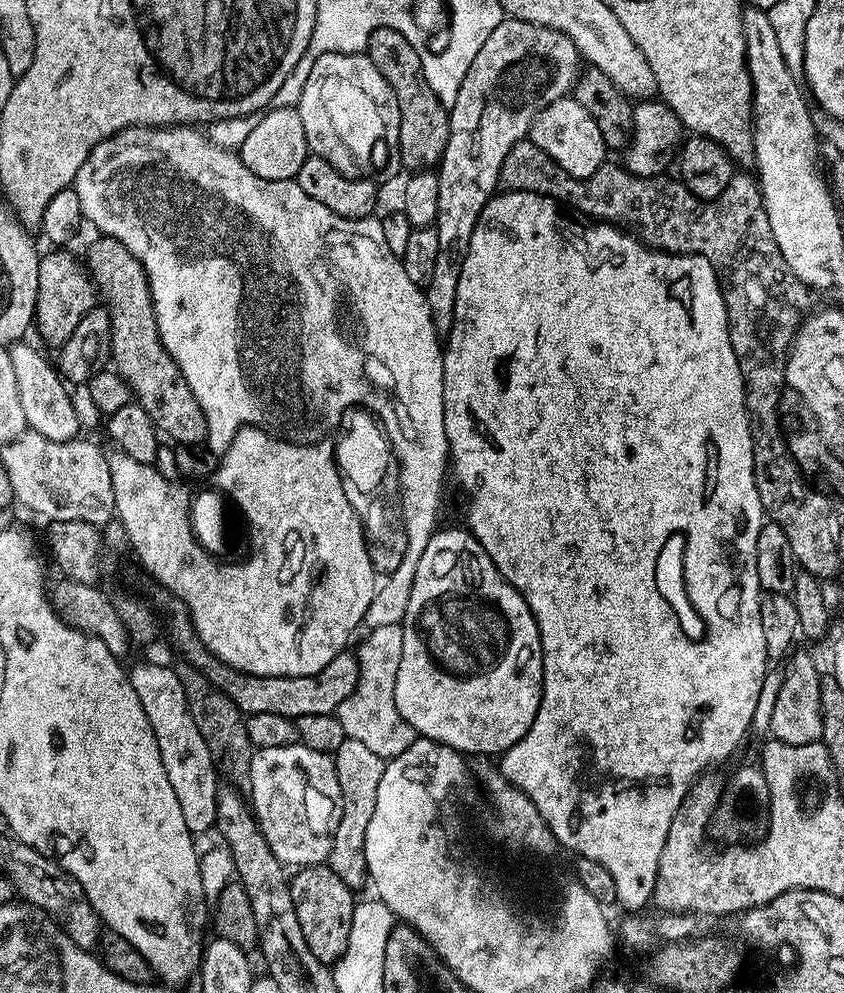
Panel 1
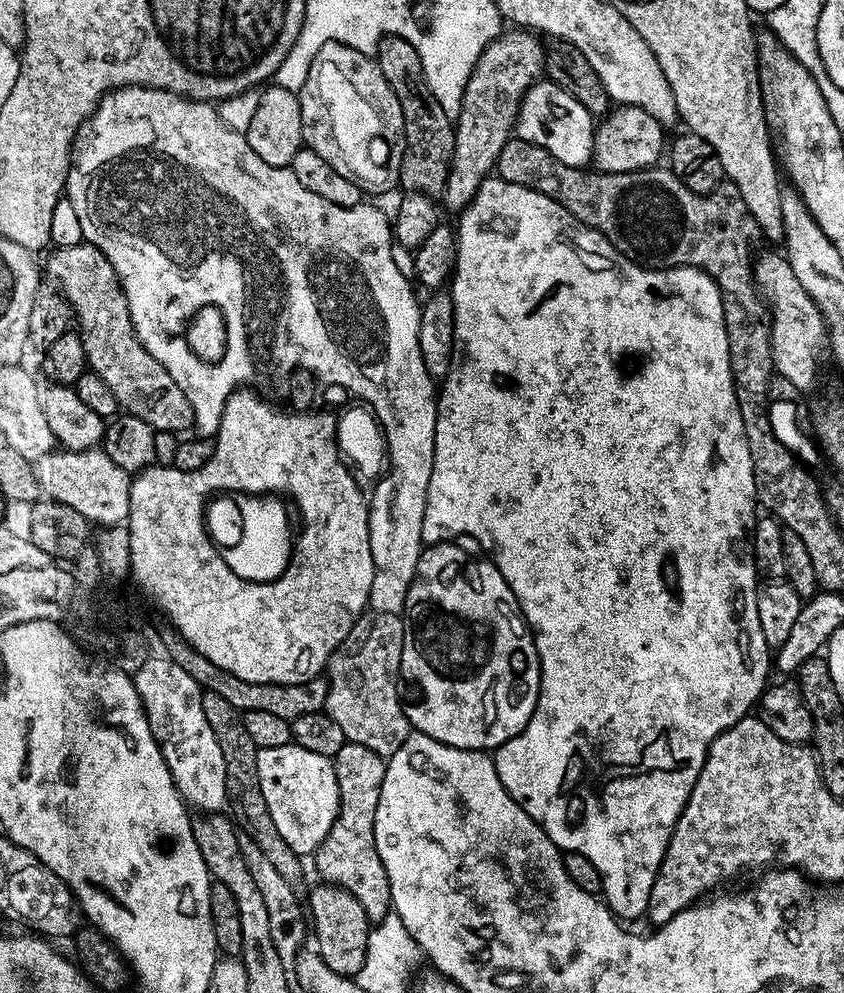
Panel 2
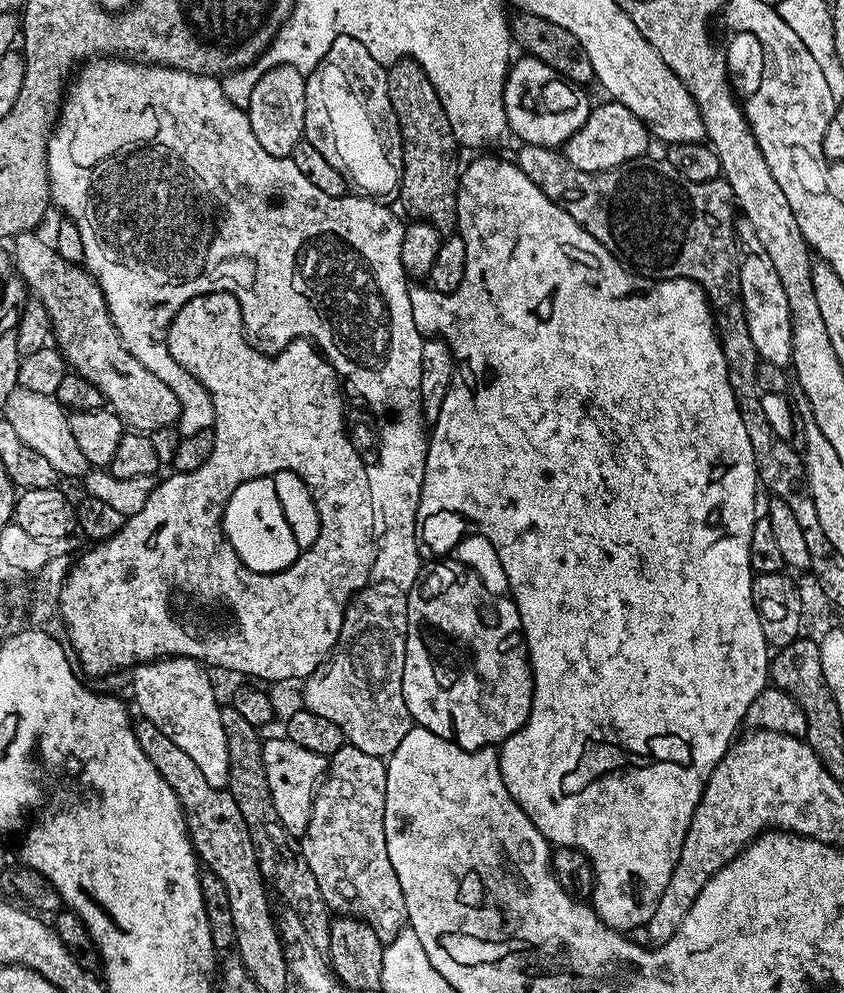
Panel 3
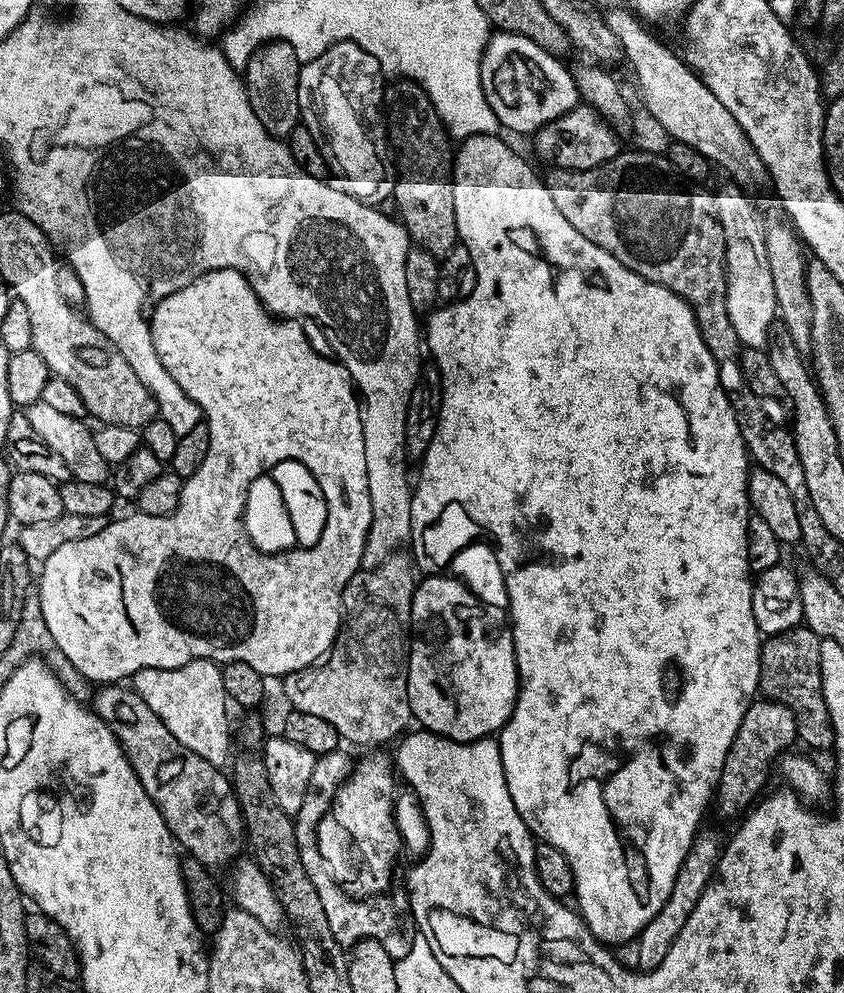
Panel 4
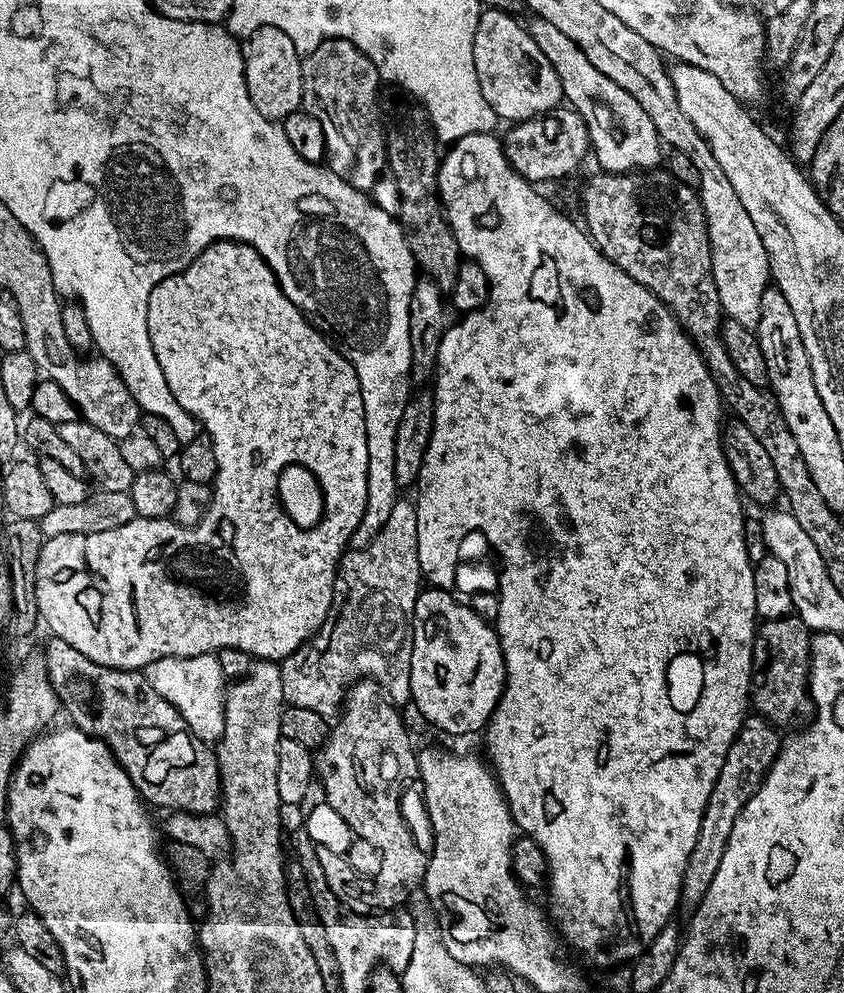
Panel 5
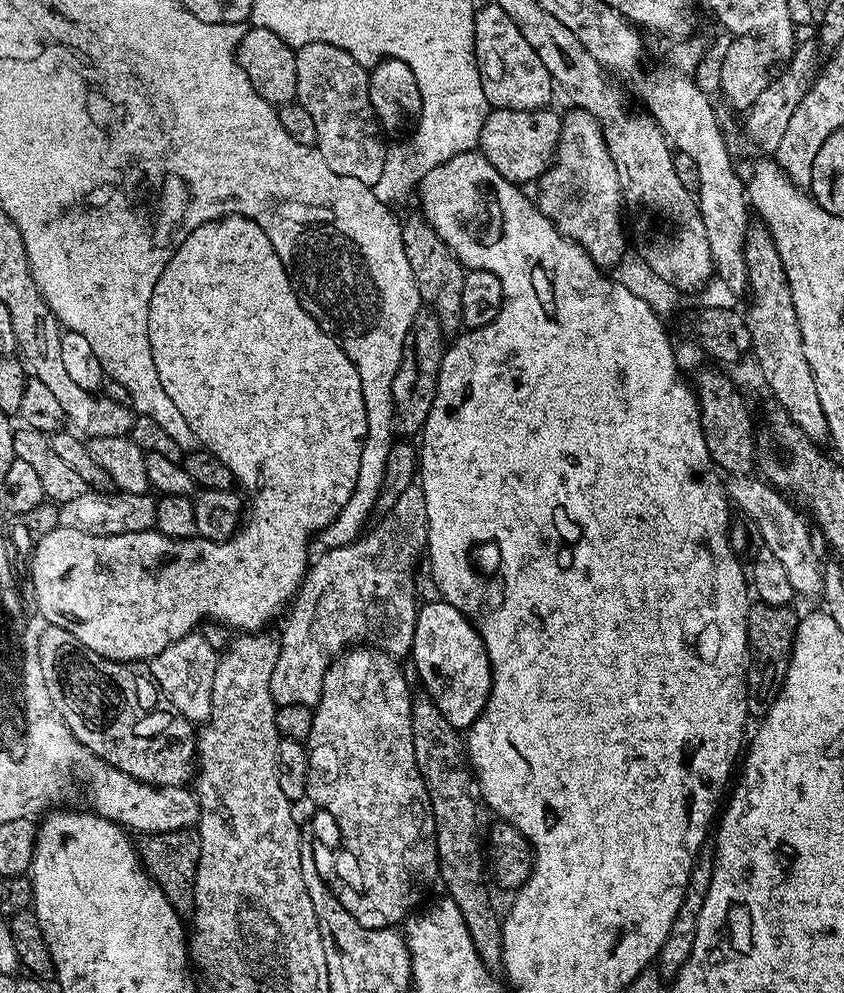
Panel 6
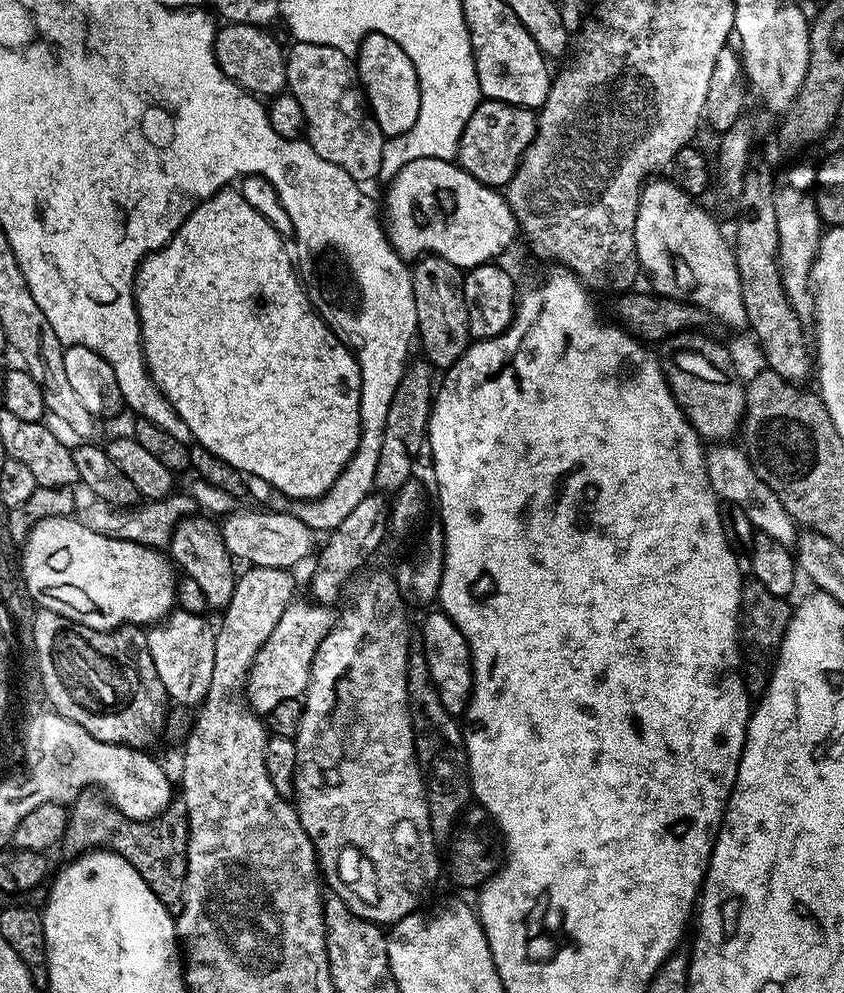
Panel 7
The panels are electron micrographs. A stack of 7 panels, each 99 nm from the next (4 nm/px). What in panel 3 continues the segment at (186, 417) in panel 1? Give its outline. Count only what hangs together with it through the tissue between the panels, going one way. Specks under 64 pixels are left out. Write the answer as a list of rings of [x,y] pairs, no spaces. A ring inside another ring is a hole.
[[[32,230],[19,232],[11,241],[10,255],[31,295],[46,306],[55,347],[63,354],[67,367],[86,378],[86,382],[94,382],[107,407],[119,415],[129,429],[151,434],[159,428],[173,427],[180,418],[180,403],[174,390],[170,390],[162,378],[154,378],[154,374],[126,350],[96,279],[80,264],[69,264],[49,241],[47,244],[36,235],[40,234]]]

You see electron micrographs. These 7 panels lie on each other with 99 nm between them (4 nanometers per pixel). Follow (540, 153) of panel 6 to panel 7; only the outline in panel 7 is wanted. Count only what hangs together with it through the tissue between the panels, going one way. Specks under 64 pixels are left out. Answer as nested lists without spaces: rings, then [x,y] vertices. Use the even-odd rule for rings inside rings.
[[[481,99],[479,106],[470,114],[466,130],[458,142],[456,160],[460,167],[478,178],[486,186],[500,190],[514,178],[524,152],[536,133],[537,113],[530,108],[519,108],[504,100]]]

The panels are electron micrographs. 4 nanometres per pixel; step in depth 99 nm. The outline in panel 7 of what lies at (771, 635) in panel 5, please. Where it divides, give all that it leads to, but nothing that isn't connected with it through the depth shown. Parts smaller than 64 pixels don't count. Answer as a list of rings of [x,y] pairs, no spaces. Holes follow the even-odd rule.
[[[749,579],[740,590],[740,626],[742,629],[742,648],[746,653],[747,663],[743,665],[742,675],[748,688],[748,695],[759,698],[768,688],[768,680],[772,676],[776,655],[780,653],[782,638],[786,634],[786,626],[794,611],[793,605],[782,596],[770,594],[762,582]]]

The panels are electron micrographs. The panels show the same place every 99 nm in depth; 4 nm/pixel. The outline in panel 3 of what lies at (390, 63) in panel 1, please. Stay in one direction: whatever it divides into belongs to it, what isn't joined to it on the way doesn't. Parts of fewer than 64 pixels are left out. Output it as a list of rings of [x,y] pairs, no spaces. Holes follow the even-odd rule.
[[[401,58],[386,68],[388,74],[388,93],[394,114],[400,123],[400,137],[404,143],[404,165],[398,196],[404,199],[404,204],[413,213],[415,219],[424,220],[434,226],[442,234],[448,234],[456,228],[456,192],[460,188],[461,165],[456,165],[456,135],[452,132],[450,118],[446,118],[446,110],[430,82],[430,78],[422,70],[418,61],[411,58]]]

